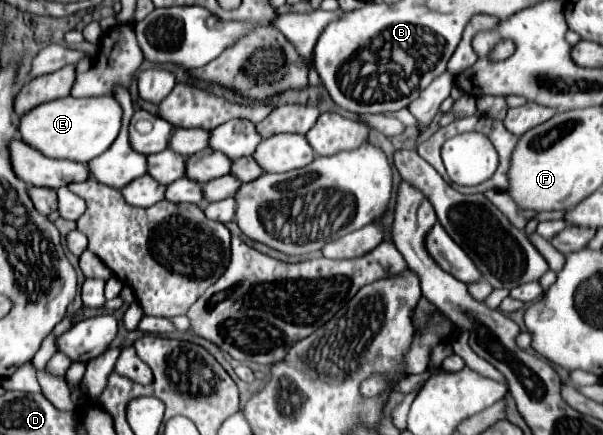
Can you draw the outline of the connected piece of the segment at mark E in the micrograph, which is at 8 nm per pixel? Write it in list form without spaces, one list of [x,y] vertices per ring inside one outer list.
[[[110,95],[88,99],[64,97],[50,103],[42,103],[36,109],[32,109],[28,115],[20,119],[18,129],[28,145],[32,145],[48,157],[88,163],[90,159],[102,155],[114,143],[122,127],[122,113],[124,111],[120,103]]]

